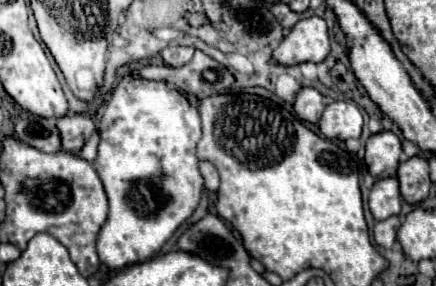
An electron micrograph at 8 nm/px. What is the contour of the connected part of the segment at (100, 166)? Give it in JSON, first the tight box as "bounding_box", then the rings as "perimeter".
{"bounding_box":[94,75,204,269],"perimeter":[[[126,75],[112,91],[106,111],[100,117],[100,147],[94,159],[94,169],[102,179],[108,195],[110,211],[104,227],[98,233],[100,261],[112,269],[150,259],[174,235],[174,231],[194,213],[200,203],[204,179],[198,171],[196,143],[200,141],[202,127],[198,115],[198,99],[178,91],[172,83],[130,79]]]}

